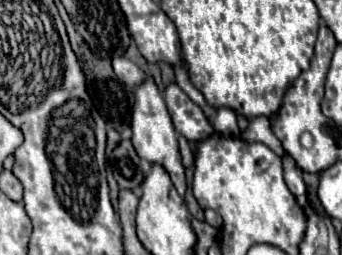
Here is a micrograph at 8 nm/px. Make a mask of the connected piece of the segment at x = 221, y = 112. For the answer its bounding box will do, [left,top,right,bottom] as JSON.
[212,107,240,137]

